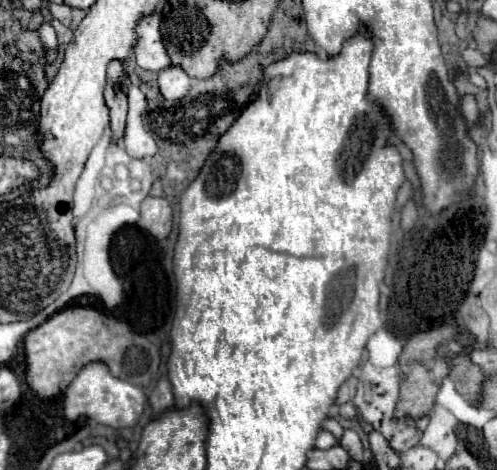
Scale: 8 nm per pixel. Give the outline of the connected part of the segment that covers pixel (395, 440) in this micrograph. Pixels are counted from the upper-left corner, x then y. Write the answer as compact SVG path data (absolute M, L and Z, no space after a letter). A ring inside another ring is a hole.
M407 426L399 432L393 434L393 438L389 440L389 446L397 452L397 454L403 454L405 450L409 450L411 446L415 446L421 438L421 432L415 428L415 426Z

